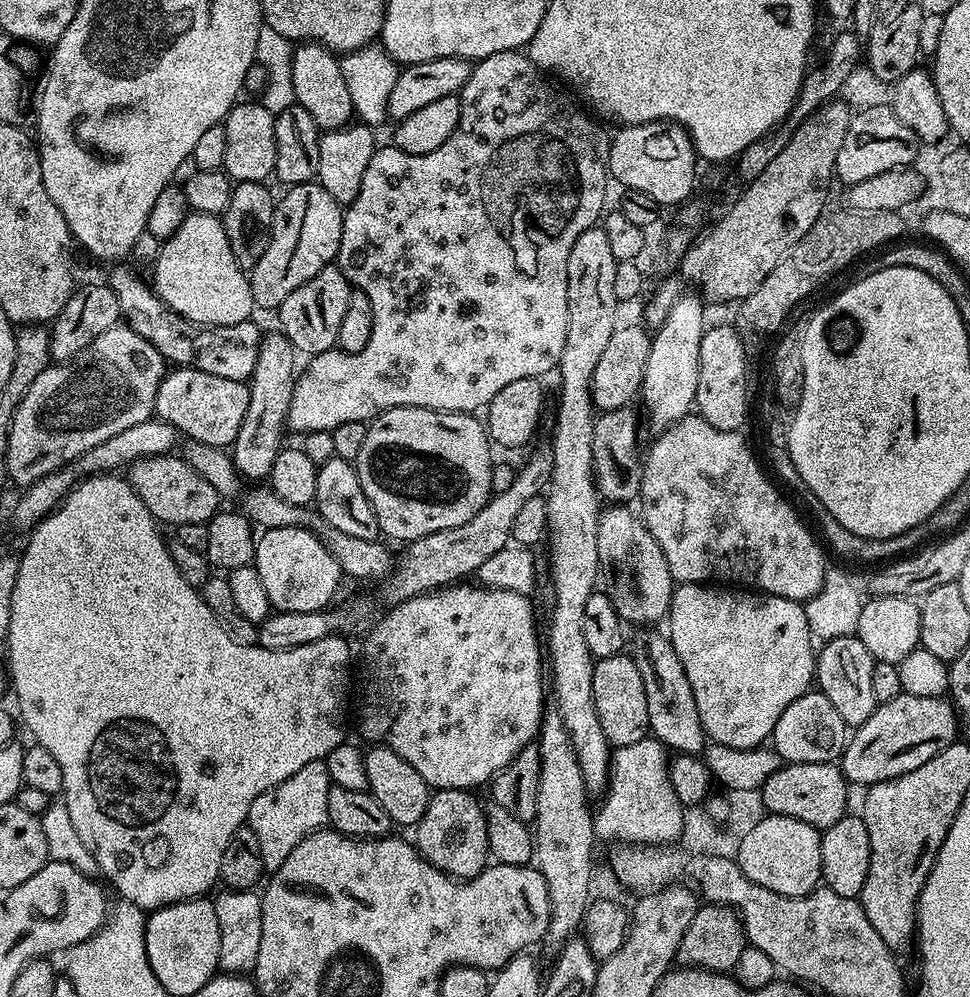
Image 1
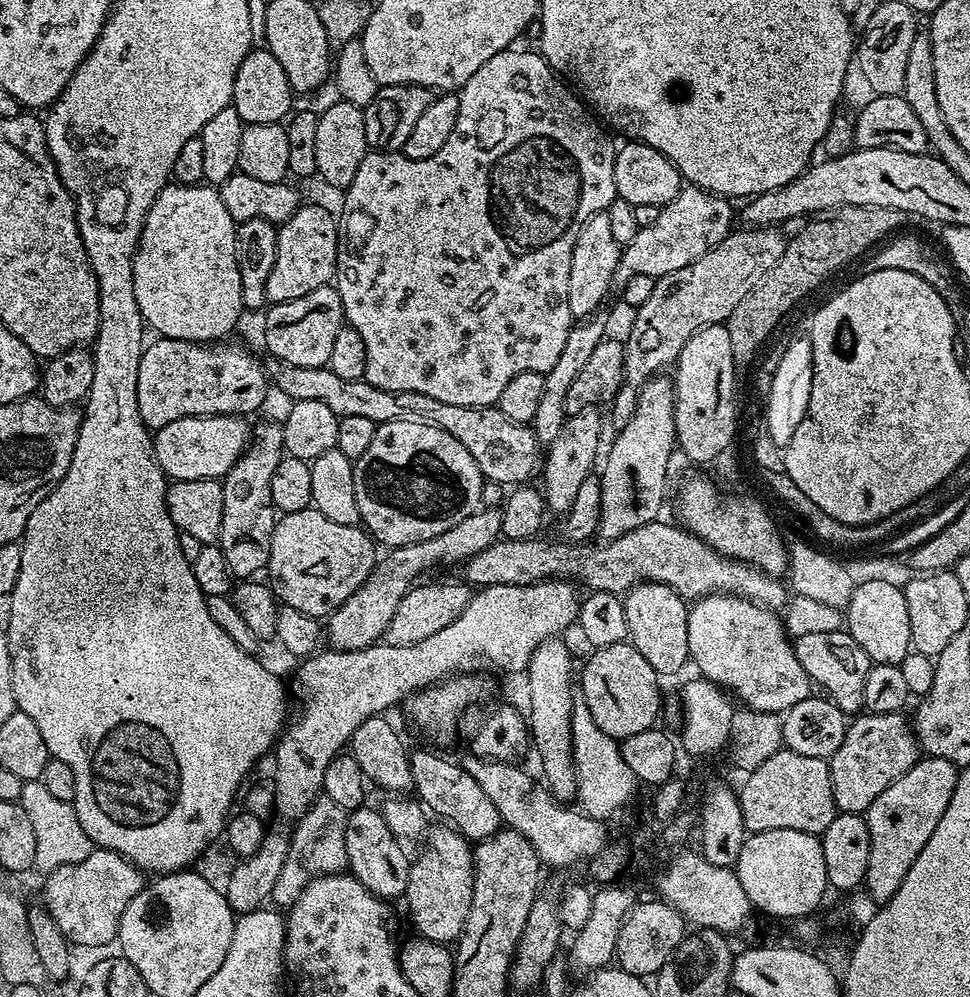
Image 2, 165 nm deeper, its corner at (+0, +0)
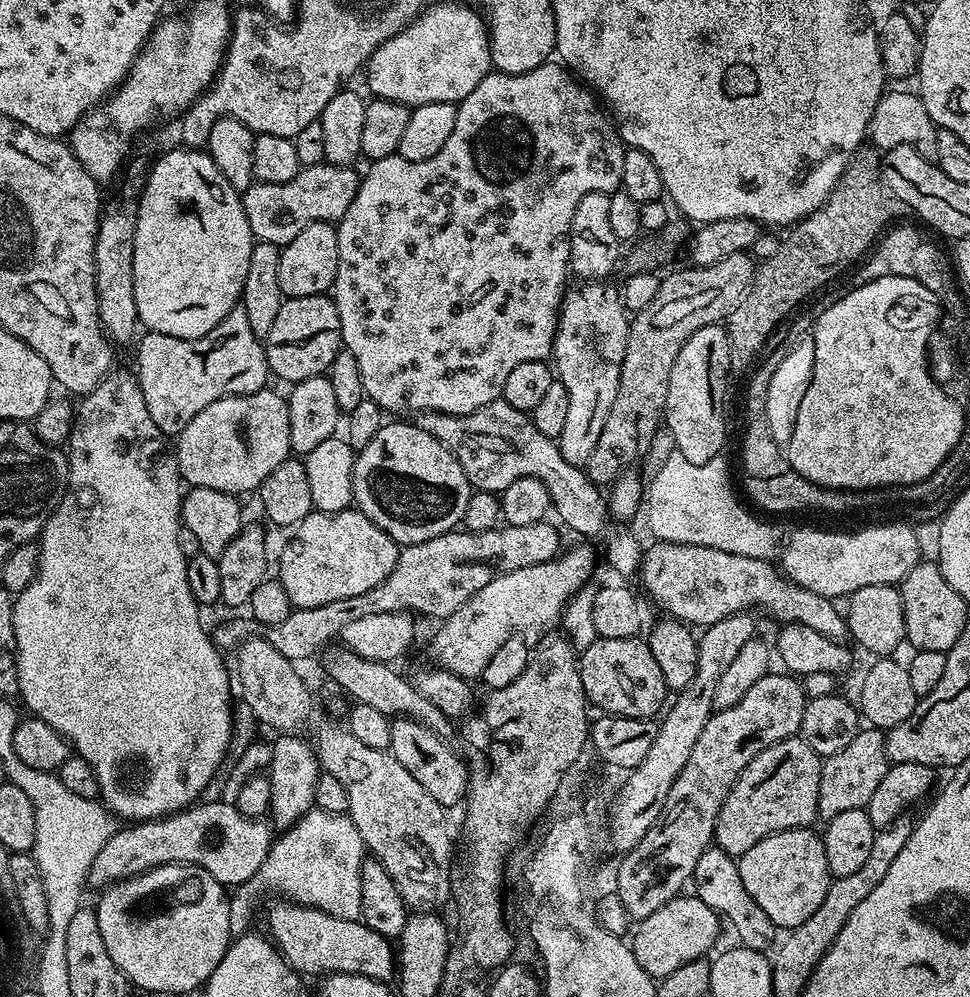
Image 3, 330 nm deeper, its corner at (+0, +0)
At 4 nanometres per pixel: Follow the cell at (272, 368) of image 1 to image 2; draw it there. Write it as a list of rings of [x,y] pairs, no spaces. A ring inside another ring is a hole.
[[[283,423],[260,424],[257,428],[255,426],[251,429],[250,439],[244,452],[222,477],[220,485],[222,490],[222,530],[218,543],[226,558],[226,566],[232,572],[233,577],[252,578],[263,573],[268,567],[270,542],[278,519],[276,507],[270,498],[270,481],[274,478],[274,470],[278,467],[278,462],[285,455]]]

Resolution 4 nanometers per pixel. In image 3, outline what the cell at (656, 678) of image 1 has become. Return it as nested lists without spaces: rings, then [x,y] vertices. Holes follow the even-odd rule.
[[[710,846],[702,854],[702,858],[698,858],[698,866],[694,866],[690,884],[691,887],[696,887],[693,888],[694,895],[702,902],[706,902],[706,906],[715,910],[727,923],[728,920],[732,923],[732,928],[736,931],[737,938],[740,939],[737,941],[743,947],[762,946],[767,949],[773,943],[774,926],[770,922],[770,918],[766,918],[762,906],[758,906],[758,902],[754,902],[754,898],[744,895],[737,857],[726,854],[721,848]]]

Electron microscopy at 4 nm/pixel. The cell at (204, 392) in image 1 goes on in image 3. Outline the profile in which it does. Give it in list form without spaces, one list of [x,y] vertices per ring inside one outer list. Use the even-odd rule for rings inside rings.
[[[243,303],[235,304],[230,314],[210,334],[202,334],[202,338],[174,338],[170,334],[145,331],[135,348],[146,410],[150,410],[154,426],[168,438],[179,436],[187,423],[212,402],[227,396],[254,394],[270,380],[264,344],[250,330]]]

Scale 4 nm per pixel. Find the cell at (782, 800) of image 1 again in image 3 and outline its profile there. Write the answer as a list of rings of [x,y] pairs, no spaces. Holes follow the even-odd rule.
[[[803,738],[779,740],[774,746],[762,750],[762,754],[758,754],[742,769],[726,802],[722,802],[714,831],[715,847],[739,858],[746,854],[746,850],[750,850],[750,846],[762,842],[762,838],[791,828],[809,827],[813,823],[811,820],[817,819],[816,807],[818,806],[821,763],[822,757]]]

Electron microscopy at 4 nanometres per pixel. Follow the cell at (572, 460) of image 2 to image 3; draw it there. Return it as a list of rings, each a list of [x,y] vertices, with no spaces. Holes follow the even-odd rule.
[[[580,282],[577,288],[569,287],[560,304],[560,317],[556,337],[552,343],[551,363],[554,376],[566,386],[566,422],[562,426],[558,443],[566,462],[587,465],[598,434],[606,426],[606,414],[614,406],[618,394],[622,362],[626,358],[629,313],[624,311],[620,293],[608,282]]]

